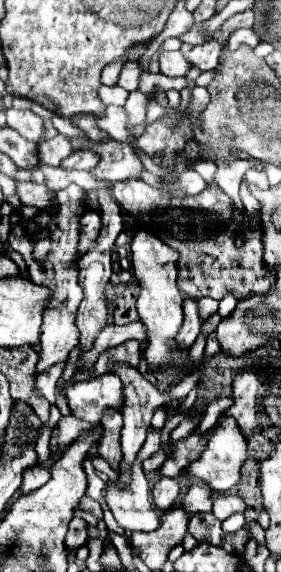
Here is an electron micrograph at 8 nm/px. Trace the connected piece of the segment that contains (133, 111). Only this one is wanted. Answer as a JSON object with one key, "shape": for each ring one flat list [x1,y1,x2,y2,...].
{"shape":[[141,91,129,93,127,103,125,103,125,111,129,115,130,123,133,123,133,125,145,123,145,107,151,99,153,99,153,95,147,95,147,93,141,93]]}

